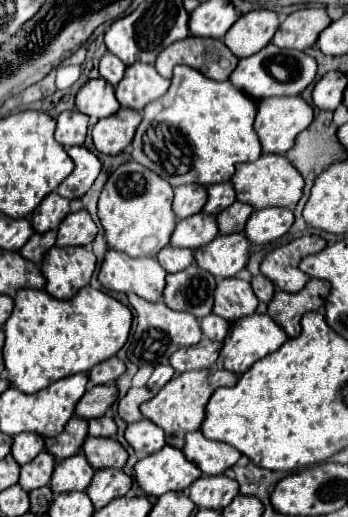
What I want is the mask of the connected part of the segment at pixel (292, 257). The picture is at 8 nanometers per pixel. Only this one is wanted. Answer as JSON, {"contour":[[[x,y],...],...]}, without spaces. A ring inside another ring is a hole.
{"contour":[[[301,236],[285,246],[275,248],[269,252],[261,262],[261,272],[285,292],[299,292],[307,282],[309,276],[299,270],[301,258],[321,252],[325,248],[325,240],[321,236]]]}

